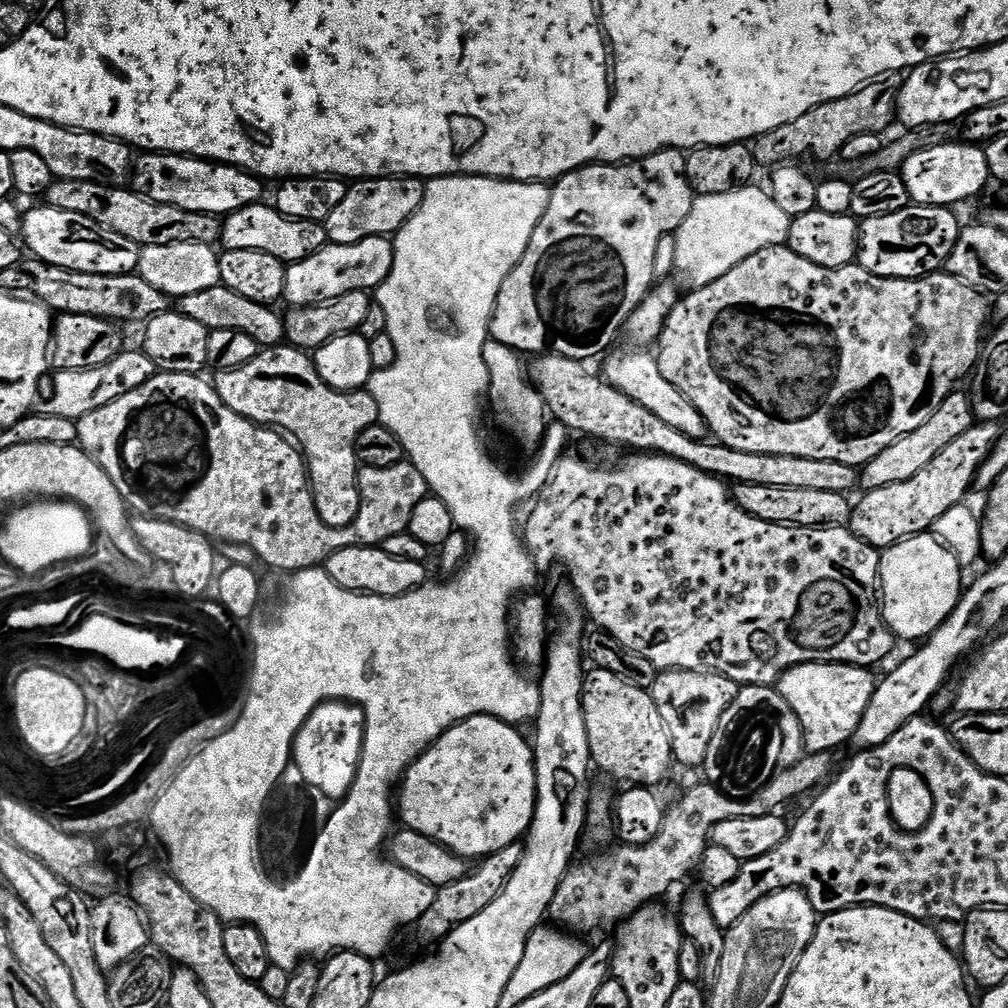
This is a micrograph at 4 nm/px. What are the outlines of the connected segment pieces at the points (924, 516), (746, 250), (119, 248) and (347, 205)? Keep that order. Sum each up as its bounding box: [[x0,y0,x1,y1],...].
[[846,422,1001,550],[672,187,793,289],[22,206,141,274],[322,176,425,244]]

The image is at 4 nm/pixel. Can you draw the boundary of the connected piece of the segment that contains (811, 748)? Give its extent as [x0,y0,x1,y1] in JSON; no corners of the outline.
[778,664,878,753]

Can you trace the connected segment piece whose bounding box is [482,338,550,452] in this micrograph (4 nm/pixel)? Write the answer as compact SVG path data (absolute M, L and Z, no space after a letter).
M488 339L482 350L482 358L486 358L489 371L489 390L487 403L492 403L492 412L496 420L525 448L532 452L544 440L544 431L550 425L550 416L544 406L542 394L530 379L529 369L523 364L521 353L515 352L510 346L494 339Z

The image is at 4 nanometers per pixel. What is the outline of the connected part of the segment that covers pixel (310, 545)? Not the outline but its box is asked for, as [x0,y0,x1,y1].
[78,371,429,574]

